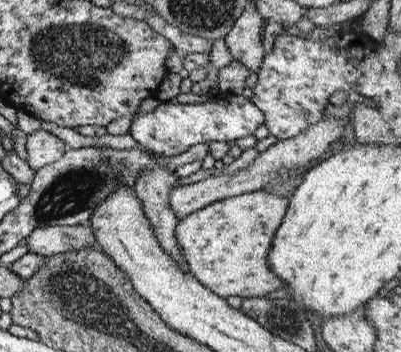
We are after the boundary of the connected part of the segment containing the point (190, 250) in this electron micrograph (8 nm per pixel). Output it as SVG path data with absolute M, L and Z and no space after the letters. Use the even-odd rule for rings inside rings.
M261 189L220 199L180 220L175 227L175 236L181 254L189 264L189 271L222 298L231 295L243 299L263 297L279 287L285 287L285 280L273 274L267 255L289 203L287 196Z

